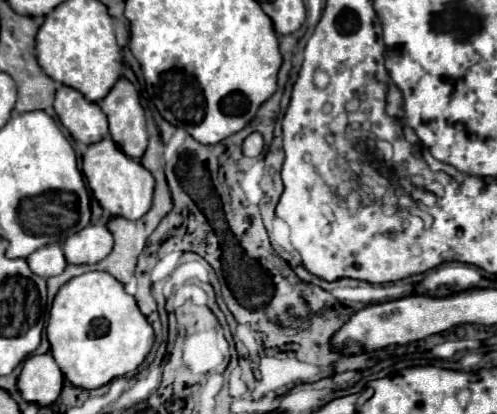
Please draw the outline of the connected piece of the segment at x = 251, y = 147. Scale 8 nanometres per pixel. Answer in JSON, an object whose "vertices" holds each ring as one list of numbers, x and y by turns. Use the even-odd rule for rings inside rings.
{"vertices":[[253,132,243,142,243,154,245,156,259,156,263,152,263,136,259,132]]}

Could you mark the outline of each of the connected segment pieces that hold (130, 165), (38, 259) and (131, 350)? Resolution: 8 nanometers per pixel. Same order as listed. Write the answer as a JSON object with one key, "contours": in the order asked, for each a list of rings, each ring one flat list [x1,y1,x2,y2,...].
{"contours":[[[103,138,101,142,95,142,87,148,87,152,83,154,83,174,97,202,111,216,139,220,151,208,153,188,155,188,155,180,151,172,145,170,141,162,125,156,111,138]],[[51,244,47,248,39,248,35,250,29,258,27,258,27,264,29,268,41,276,41,278,51,278,51,276,57,276,65,270,67,266,67,260,63,256,63,250,59,244]],[[87,272,63,284,53,300,45,332,51,354,65,378,85,390,101,388,113,378,135,372,155,342,147,316,109,272]]]}

